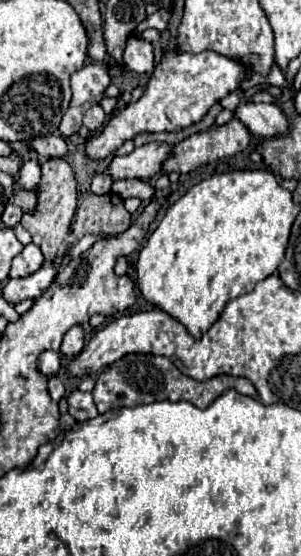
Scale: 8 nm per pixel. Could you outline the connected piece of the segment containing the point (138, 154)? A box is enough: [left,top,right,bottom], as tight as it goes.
[104,143,170,181]

